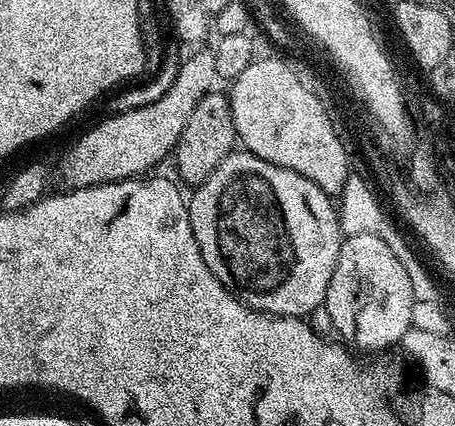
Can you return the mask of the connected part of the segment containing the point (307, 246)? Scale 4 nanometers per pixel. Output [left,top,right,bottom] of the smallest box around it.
[188,150,343,318]

